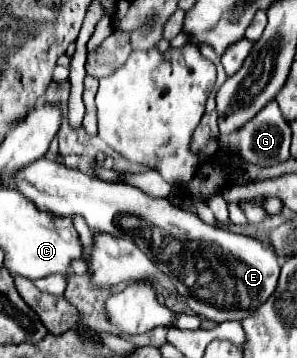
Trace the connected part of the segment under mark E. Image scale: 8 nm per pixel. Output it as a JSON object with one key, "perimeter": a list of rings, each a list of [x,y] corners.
{"perimeter":[[[38,159],[16,175],[16,189],[22,191],[26,197],[34,199],[34,203],[38,203],[38,207],[46,211],[54,211],[56,215],[66,215],[66,217],[80,215],[96,231],[134,239],[134,243],[138,243],[138,247],[142,247],[142,251],[146,251],[146,255],[150,255],[150,259],[154,259],[162,267],[162,271],[178,289],[178,293],[186,297],[188,307],[196,315],[202,315],[206,319],[242,321],[250,317],[274,293],[278,285],[278,277],[280,277],[278,255],[264,241],[206,225],[198,215],[178,209],[168,199],[150,197],[142,189],[128,185],[124,181],[108,183],[98,175],[86,175],[80,169],[68,169],[56,161]]]}

